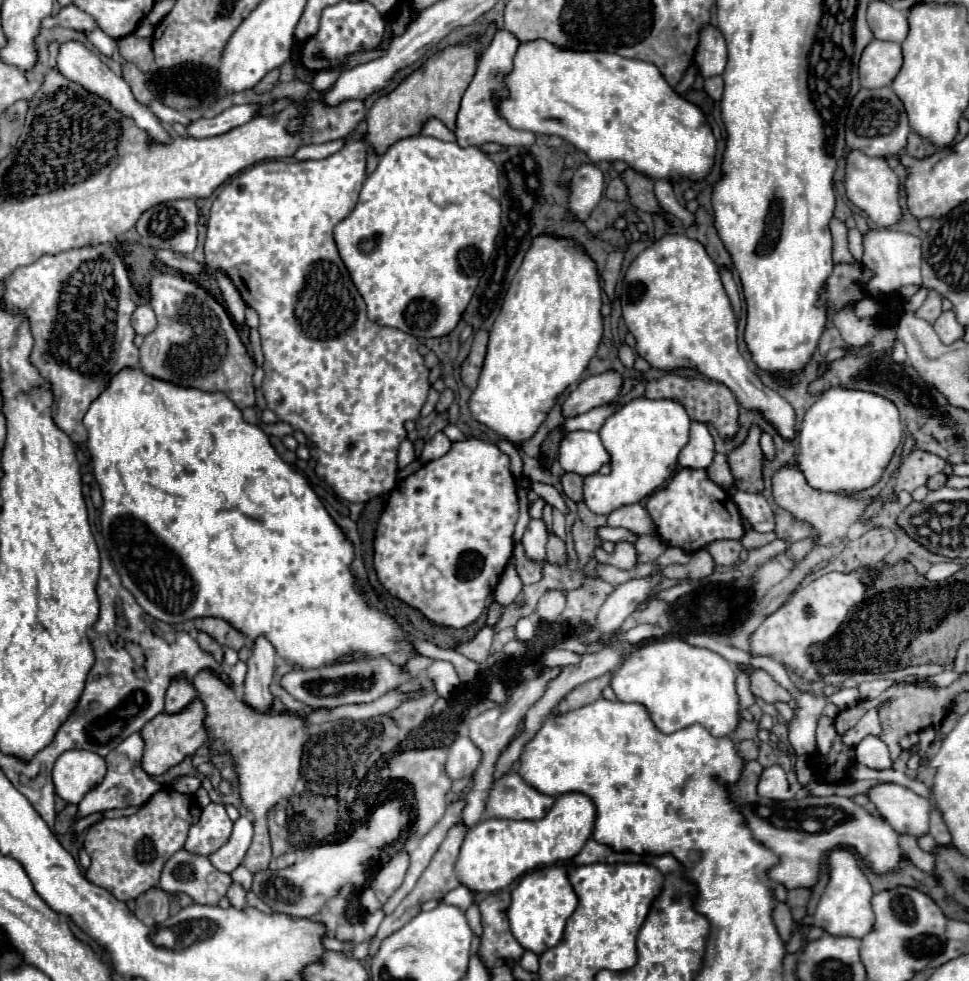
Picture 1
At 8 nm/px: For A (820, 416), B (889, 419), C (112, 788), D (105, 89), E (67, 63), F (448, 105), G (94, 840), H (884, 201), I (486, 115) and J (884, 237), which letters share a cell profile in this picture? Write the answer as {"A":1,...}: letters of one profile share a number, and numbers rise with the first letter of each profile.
{"A":1,"B":1,"C":2,"D":3,"E":3,"F":4,"G":5,"H":6,"I":7,"J":8}

